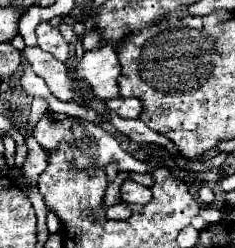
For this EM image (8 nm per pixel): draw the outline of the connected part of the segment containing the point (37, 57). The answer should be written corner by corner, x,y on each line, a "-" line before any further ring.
26,46
26,48
22,50
22,54
24,54
24,62
26,62
40,78
44,78
44,82
48,84
50,92
52,92
56,98
60,98
60,100
64,100
64,102
82,104
80,94
74,90
74,80
70,78
70,72
68,72
68,68
66,68
62,62
58,62
52,54
40,50
38,46
34,46
34,48

